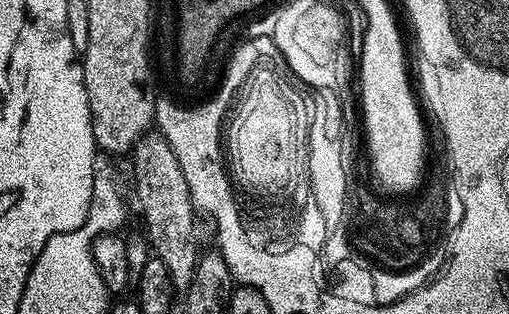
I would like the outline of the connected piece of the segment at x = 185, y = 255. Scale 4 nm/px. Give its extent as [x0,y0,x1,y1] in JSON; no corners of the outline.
[133,131,197,286]

